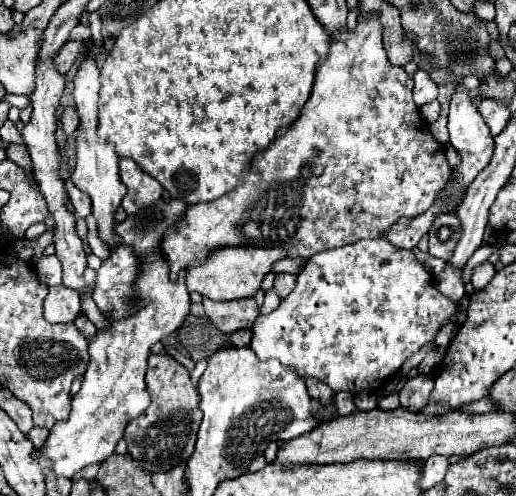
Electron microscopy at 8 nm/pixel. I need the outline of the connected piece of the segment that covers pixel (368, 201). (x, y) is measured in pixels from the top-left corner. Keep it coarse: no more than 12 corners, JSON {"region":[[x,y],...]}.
{"region":[[377,16],[337,32],[245,182],[163,234],[309,260],[425,212],[451,166]]}

